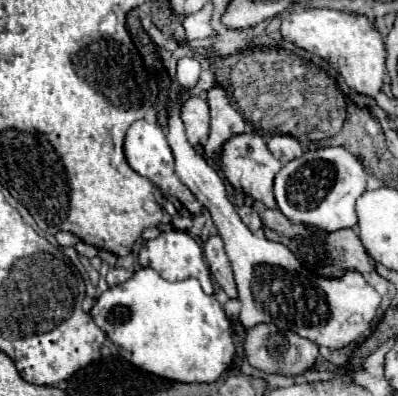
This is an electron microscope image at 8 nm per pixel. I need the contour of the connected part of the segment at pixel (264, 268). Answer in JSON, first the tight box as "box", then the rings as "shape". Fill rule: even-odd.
{"box":[167,107,381,349],"shape":[[[169,107],[169,133],[167,141],[175,155],[175,171],[179,179],[191,189],[199,203],[203,203],[225,241],[227,255],[233,265],[235,283],[241,301],[239,321],[245,329],[259,323],[275,323],[281,329],[289,329],[317,345],[339,349],[349,343],[363,341],[375,323],[375,313],[381,303],[379,293],[367,285],[357,271],[347,271],[341,279],[321,279],[307,273],[295,255],[275,241],[255,237],[235,213],[229,203],[221,175],[187,143],[183,123],[179,119],[179,107]]]}

